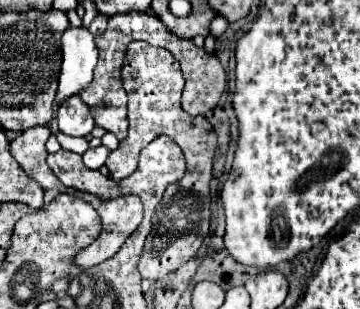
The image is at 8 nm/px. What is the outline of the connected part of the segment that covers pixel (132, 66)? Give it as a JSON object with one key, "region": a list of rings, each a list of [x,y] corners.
{"region":[[[132,41],[128,45],[124,65],[122,65],[122,85],[128,93],[128,137],[120,141],[120,147],[112,151],[106,159],[106,167],[114,183],[128,177],[136,165],[140,151],[154,141],[154,137],[168,135],[178,143],[182,153],[186,155],[186,173],[176,183],[174,197],[164,197],[160,205],[154,209],[152,231],[142,249],[142,257],[138,263],[138,271],[142,279],[156,281],[188,259],[196,255],[210,227],[210,179],[212,179],[212,161],[216,153],[216,133],[206,117],[192,117],[180,107],[180,93],[184,89],[184,77],[180,65],[166,49],[152,47],[144,41]]]}

